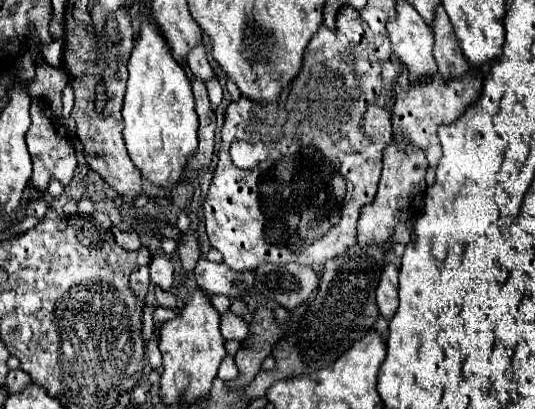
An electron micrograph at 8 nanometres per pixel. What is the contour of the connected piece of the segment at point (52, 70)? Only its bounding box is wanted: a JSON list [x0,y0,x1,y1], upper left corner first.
[28,61,68,117]

